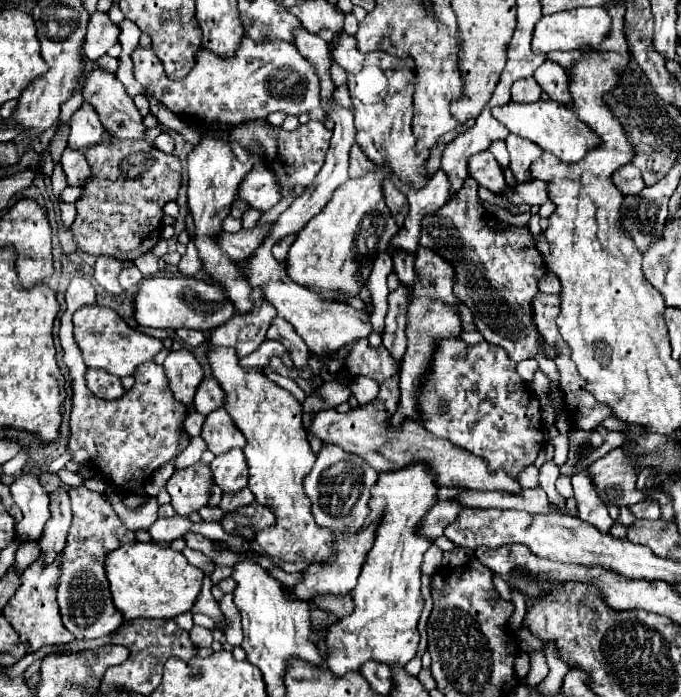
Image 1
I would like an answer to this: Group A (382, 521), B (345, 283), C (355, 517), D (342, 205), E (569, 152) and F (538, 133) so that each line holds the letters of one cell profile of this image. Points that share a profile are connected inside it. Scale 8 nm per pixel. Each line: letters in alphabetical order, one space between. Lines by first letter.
A
B D
C
E F

